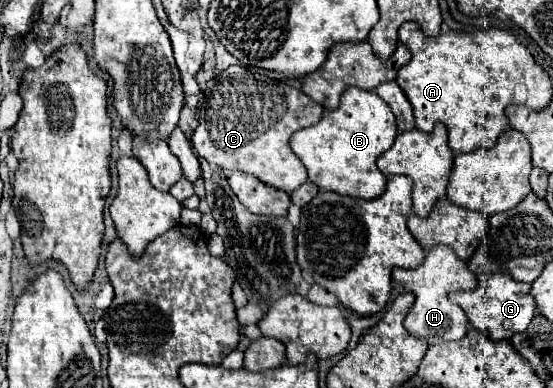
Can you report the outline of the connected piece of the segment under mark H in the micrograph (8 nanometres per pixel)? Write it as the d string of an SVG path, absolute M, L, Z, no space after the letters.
M437 244L427 252L421 266L417 266L413 270L393 268L393 278L407 292L415 294L415 304L411 306L411 310L409 310L409 314L405 318L405 328L411 334L425 338L429 344L457 340L457 338L465 336L465 332L467 332L467 316L457 304L449 302L447 294L451 290L473 290L477 286L477 276L467 268L467 262L461 260L453 252L453 248L449 248L445 244Z

